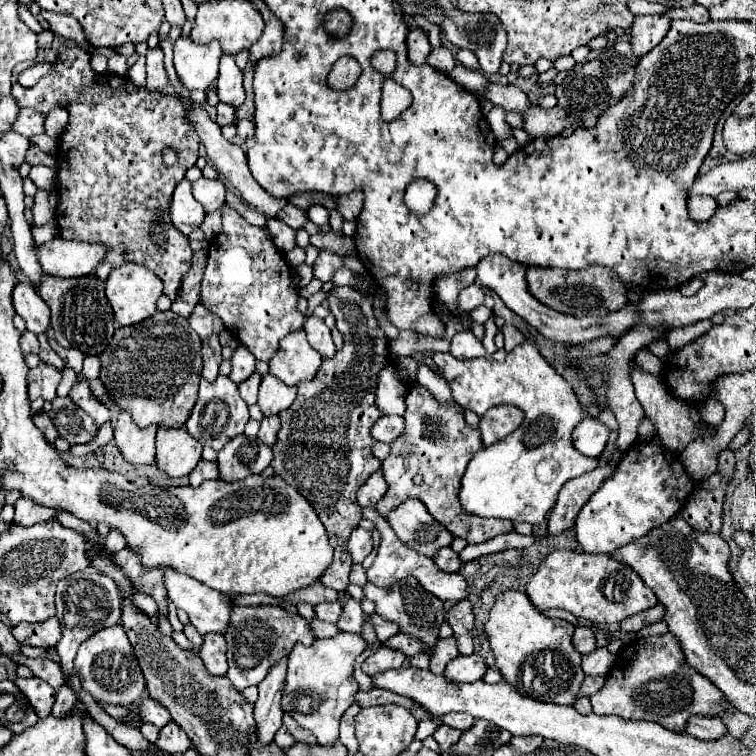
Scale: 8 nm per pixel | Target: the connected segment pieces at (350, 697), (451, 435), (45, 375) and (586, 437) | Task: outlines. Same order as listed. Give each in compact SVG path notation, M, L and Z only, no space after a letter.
M337 633L331 639L319 639L311 647L297 643L287 661L287 681L281 707L301 727L309 729L319 745L333 745L339 739L339 719L355 701L359 691L353 679L355 659L365 651L367 643L361 635Z
M415 385L407 395L407 411L403 417L405 431L391 443L391 455L383 459L381 471L389 483L389 491L377 503L377 511L387 517L399 503L415 497L423 501L427 511L455 537L463 537L469 543L485 543L495 535L511 533L513 523L509 519L483 519L467 515L467 511L459 507L459 483L463 473L471 457L483 449L479 429L465 423L463 409L459 405L441 405L425 387Z
M39 363L35 369L29 371L27 381L29 381L29 401L35 401L39 397L43 397L45 401L53 401L55 389L61 381L61 371L53 365Z
M585 417L573 431L573 445L587 457L599 457L607 445L609 429L595 417Z

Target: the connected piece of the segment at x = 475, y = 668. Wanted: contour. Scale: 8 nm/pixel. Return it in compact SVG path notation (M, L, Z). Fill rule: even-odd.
M459 655L459 657L455 657L449 665L447 665L447 669L445 669L445 677L449 679L449 681L453 681L453 683L473 683L473 681L479 681L479 679L483 679L483 675L485 675L485 671L487 671L487 663L485 663L485 659L481 657L481 655Z

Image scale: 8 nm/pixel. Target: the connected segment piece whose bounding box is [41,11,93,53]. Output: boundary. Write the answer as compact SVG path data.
M41 11L41 17L49 23L49 29L53 33L59 33L67 39L73 39L79 43L81 49L85 49L87 53L93 53L93 45L85 39L83 27L79 25L79 21L71 15L57 15L57 13L49 13L49 11Z

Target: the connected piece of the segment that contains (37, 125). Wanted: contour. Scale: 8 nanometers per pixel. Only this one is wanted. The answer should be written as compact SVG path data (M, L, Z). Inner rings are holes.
M21 109L17 121L13 123L13 129L29 139L29 137L33 137L33 135L43 133L43 131L45 131L43 125L45 125L45 115L39 115L39 111Z

